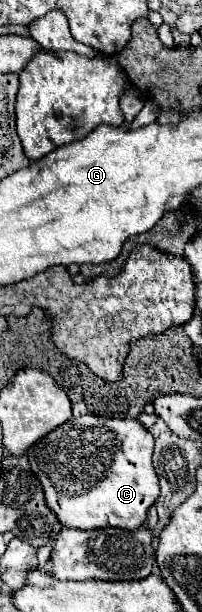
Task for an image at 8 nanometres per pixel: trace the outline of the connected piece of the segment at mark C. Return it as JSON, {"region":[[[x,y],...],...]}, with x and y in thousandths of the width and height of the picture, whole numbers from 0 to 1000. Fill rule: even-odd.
{"region":[[[436,676],[356,683],[277,703],[257,703],[238,712],[188,719],[129,739],[129,745],[149,752],[158,771],[208,788],[228,824],[257,830],[257,837],[327,863],[475,866],[574,859],[624,866],[683,866],[713,856],[743,827],[792,810],[782,778],[752,758],[752,739],[762,712],[713,699],[693,686],[554,686]]]}

